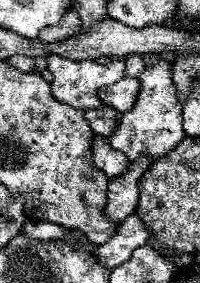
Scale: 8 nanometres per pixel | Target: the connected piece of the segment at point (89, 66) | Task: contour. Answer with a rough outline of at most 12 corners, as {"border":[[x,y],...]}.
{"border":[[47,54],[51,92],[81,110],[125,76],[125,60],[75,62]]}

